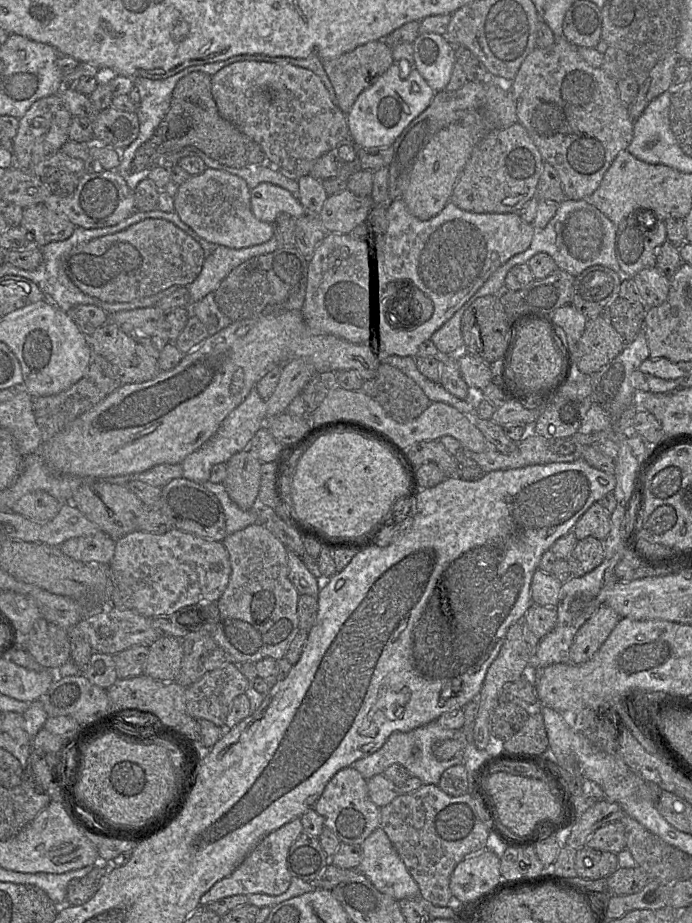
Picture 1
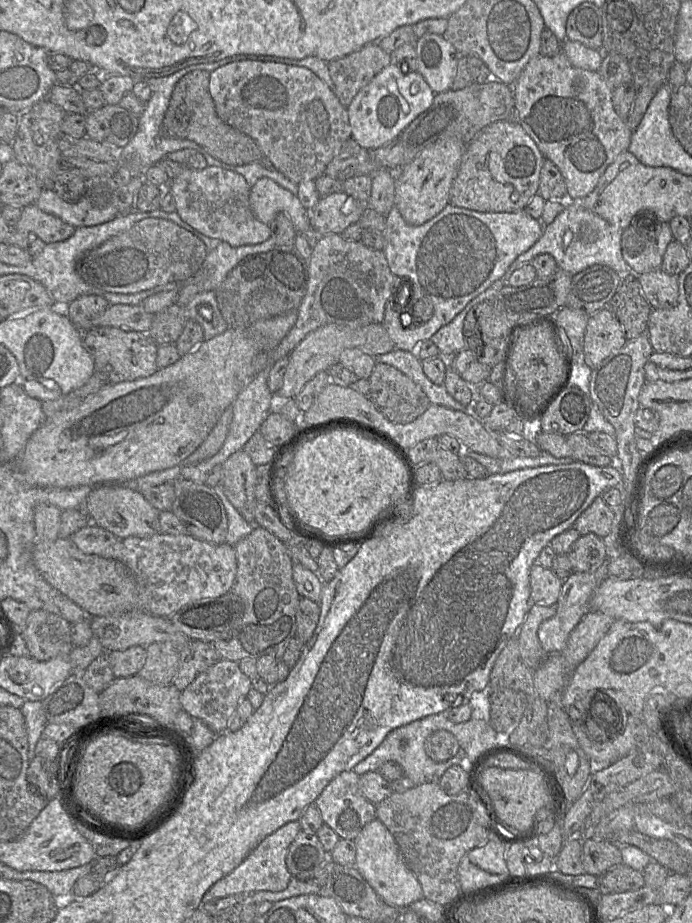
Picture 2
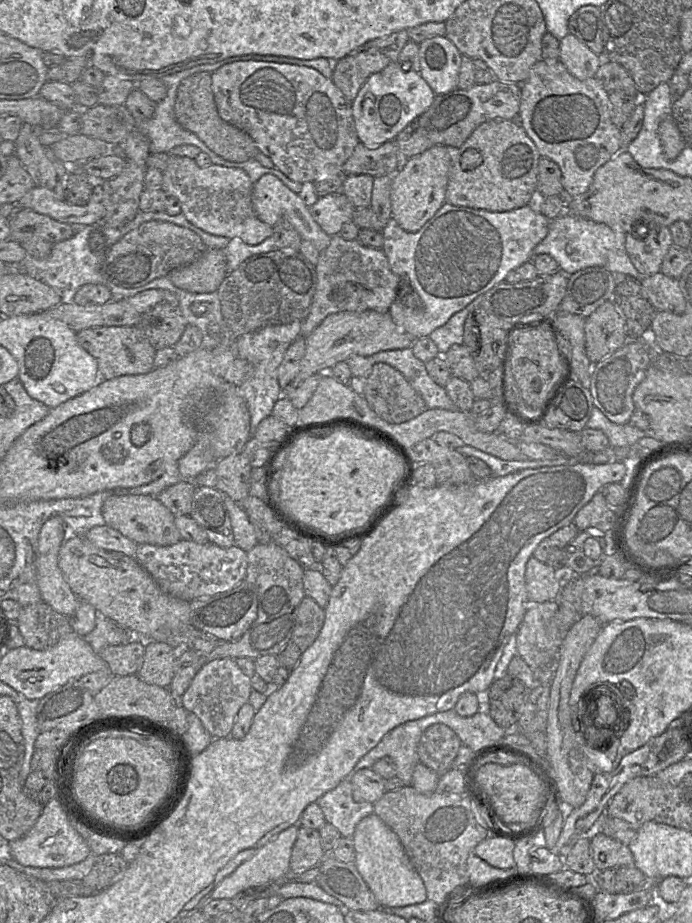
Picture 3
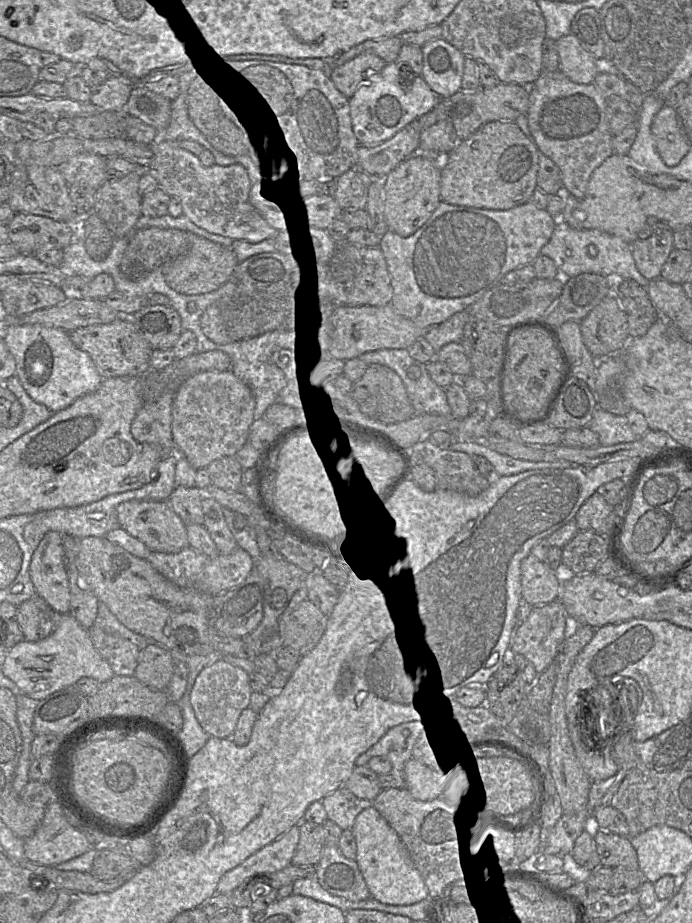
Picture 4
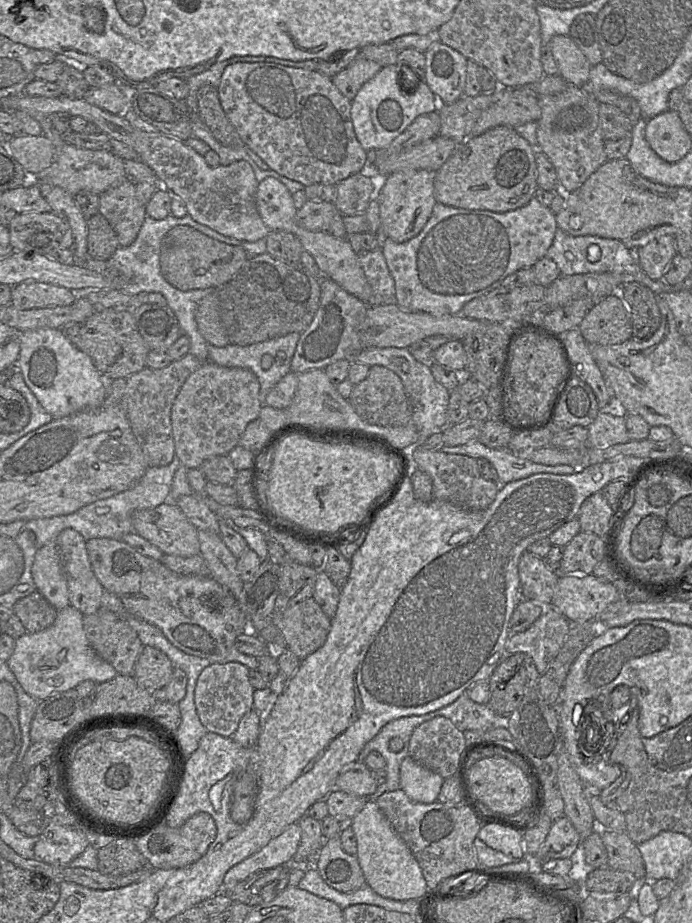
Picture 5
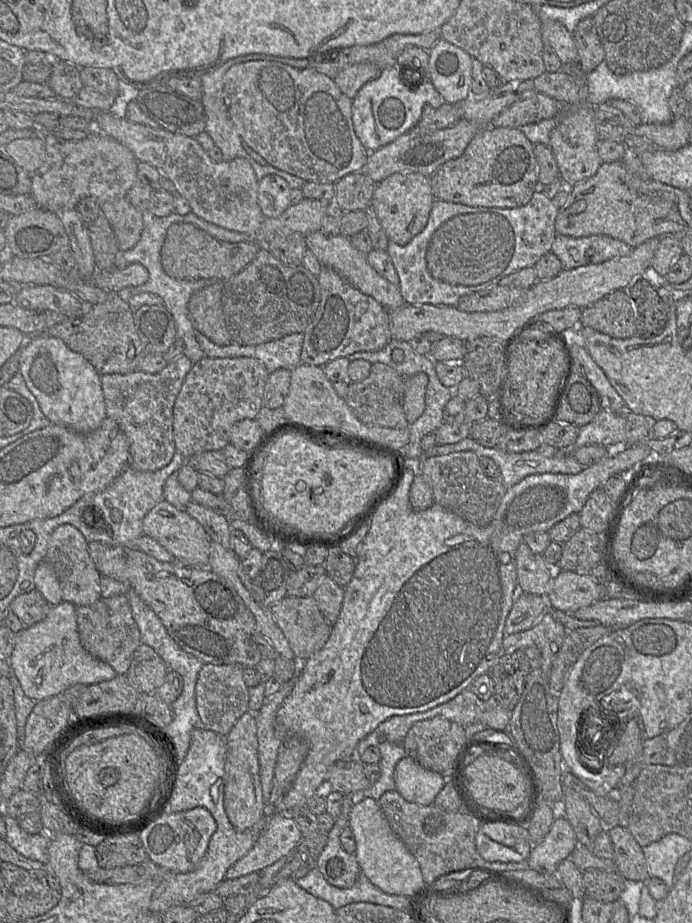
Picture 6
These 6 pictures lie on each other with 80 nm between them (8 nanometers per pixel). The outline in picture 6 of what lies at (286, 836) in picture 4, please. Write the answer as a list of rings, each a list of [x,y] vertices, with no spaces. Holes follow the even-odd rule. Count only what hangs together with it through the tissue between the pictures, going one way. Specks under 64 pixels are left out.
[[[268,810],[264,831],[252,849],[229,868],[226,879],[259,873],[281,858],[287,858],[302,839],[290,814],[269,813]]]

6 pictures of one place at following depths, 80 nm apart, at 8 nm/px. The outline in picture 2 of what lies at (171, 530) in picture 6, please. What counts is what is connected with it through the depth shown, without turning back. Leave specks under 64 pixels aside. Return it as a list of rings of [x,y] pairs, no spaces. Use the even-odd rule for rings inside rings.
[[[113,485],[96,486],[89,493],[86,505],[92,523],[120,539],[132,536],[145,538],[160,534],[160,511],[153,507],[139,491]]]

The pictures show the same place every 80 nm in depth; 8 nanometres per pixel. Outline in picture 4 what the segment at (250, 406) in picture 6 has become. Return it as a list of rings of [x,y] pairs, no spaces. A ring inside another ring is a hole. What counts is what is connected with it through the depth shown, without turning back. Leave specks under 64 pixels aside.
[[[231,370],[201,371],[188,377],[177,389],[172,403],[176,452],[196,470],[218,458],[234,456],[247,442],[254,409],[252,391]]]

